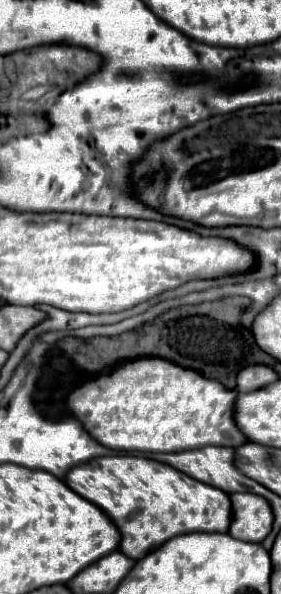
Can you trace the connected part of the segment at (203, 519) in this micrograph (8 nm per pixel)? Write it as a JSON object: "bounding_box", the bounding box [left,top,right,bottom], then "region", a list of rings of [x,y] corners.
{"bounding_box":[67,455,231,561],"region":[[[135,455],[97,457],[73,467],[67,473],[67,485],[105,511],[121,533],[119,551],[135,561],[181,533],[229,531],[231,499],[225,491],[217,491],[217,487],[209,487],[153,459]]]}

